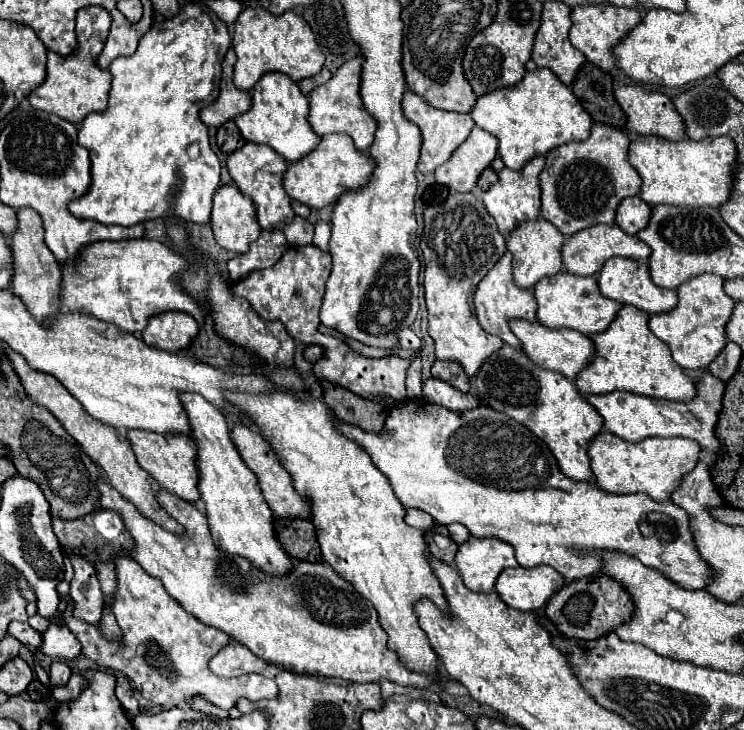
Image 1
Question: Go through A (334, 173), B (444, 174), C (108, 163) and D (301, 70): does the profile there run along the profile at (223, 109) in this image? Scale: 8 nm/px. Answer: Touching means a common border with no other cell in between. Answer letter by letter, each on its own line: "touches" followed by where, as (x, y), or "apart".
A: apart
B: apart
C: touches (218, 91)
D: touches (232, 73)

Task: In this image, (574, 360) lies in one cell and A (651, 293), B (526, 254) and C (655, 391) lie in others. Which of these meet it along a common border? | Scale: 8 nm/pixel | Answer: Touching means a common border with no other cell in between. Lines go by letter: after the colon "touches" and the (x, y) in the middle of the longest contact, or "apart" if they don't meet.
A: apart
B: apart
C: touches (591, 360)

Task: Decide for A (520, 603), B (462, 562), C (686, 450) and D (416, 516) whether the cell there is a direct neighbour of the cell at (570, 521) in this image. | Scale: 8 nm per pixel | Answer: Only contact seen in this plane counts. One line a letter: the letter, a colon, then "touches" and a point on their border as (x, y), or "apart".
A: touches (547, 565)
B: touches (501, 541)
C: touches (629, 493)
D: touches (424, 512)

